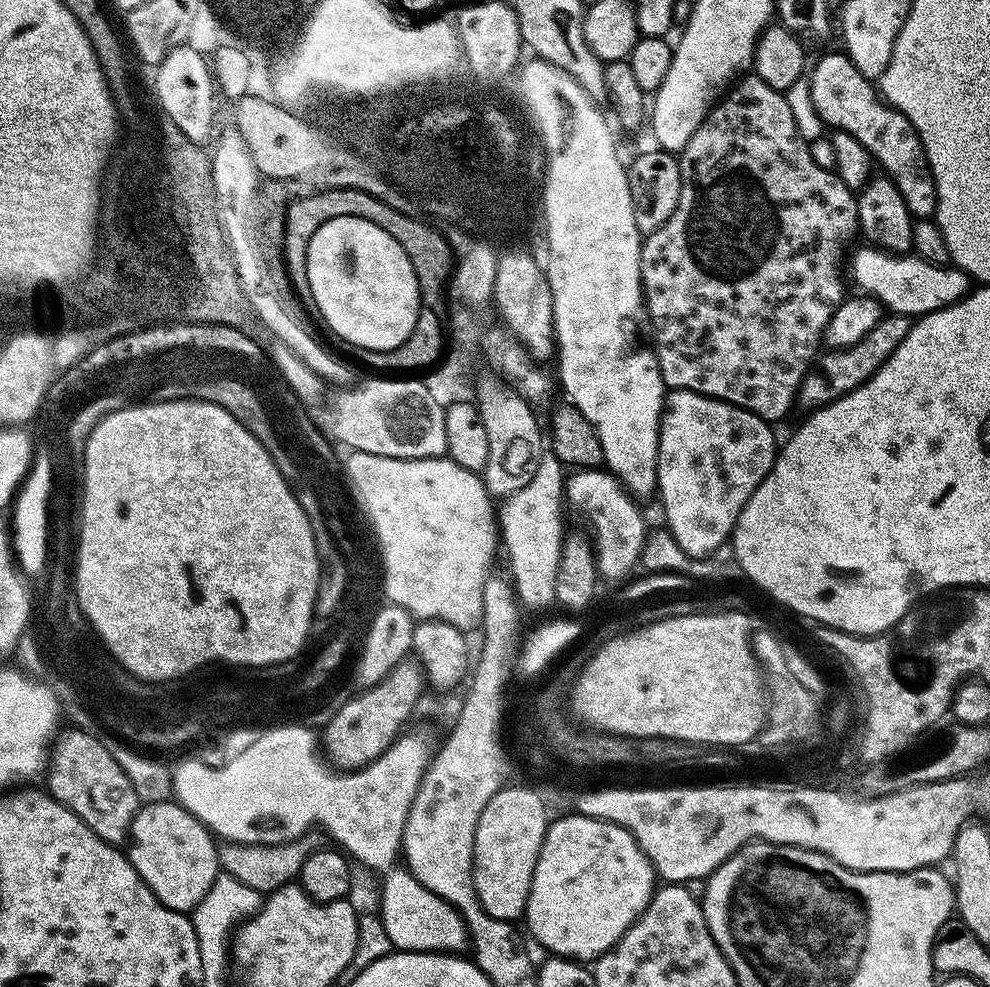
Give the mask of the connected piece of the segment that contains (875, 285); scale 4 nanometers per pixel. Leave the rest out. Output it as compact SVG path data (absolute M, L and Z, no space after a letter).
M864 246L852 260L852 280L865 296L873 296L889 313L909 318L929 316L954 306L973 291L974 281L962 269L931 264L915 254L889 254Z

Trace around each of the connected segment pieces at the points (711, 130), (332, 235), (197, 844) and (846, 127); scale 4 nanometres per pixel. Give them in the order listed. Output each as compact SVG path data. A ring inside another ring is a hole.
M755 74L745 75L717 103L702 122L698 134L690 138L686 150L679 157L679 164L681 197L678 208L661 229L643 241L640 250L644 303L654 333L654 347L656 357L660 359L664 387L677 392L697 392L711 400L724 400L762 418L767 424L779 425L779 420L786 419L792 407L797 407L800 388L813 371L812 359L824 344L824 332L830 326L830 318L834 318L846 299L844 280L840 277L840 263L844 260L844 247L860 232L860 201L857 193L852 192L850 186L846 186L846 182L842 182L842 178L835 173L838 158L834 155L831 139L823 138L811 144L804 140L800 136L798 122L795 121L787 95L774 90L774 86L766 86L766 82L762 82Z
M334 218L308 243L311 299L324 320L348 344L364 352L398 350L418 322L422 305L419 280L406 250L374 222Z
M175 802L150 804L141 807L140 813L134 818L130 847L127 849L126 855L132 861L134 870L138 870L138 874L146 882L146 886L150 886L150 890L166 907L175 912L191 914L206 898L206 894L210 894L214 882L220 877L221 849L215 843L217 844L217 841L205 828L204 823L194 819L179 804Z
M847 55L824 56L810 72L814 110L829 129L850 134L885 168L887 179L898 186L910 214L916 220L933 219L938 210L938 190L928 165L918 130L887 103L877 85L856 69Z

